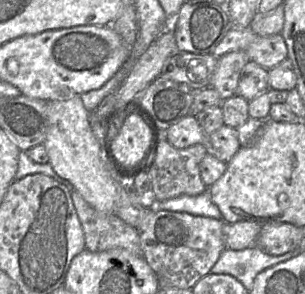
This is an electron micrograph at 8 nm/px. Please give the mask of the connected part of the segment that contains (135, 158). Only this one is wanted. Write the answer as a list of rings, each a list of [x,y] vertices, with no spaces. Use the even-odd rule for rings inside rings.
[[[132,114],[128,116],[111,144],[118,164],[125,169],[135,167],[143,158],[153,141],[153,135],[144,120]]]

